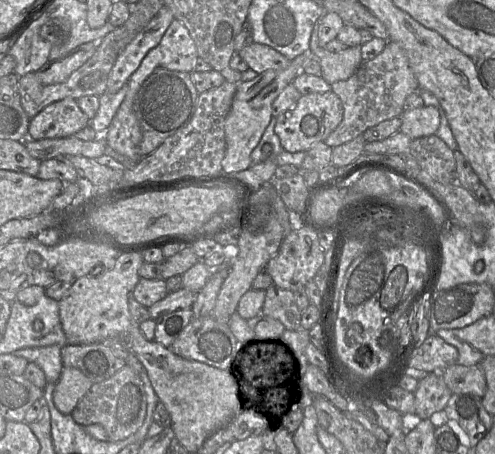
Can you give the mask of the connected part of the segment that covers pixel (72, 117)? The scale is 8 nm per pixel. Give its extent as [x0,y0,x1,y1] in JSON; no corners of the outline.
[28,97,89,139]

